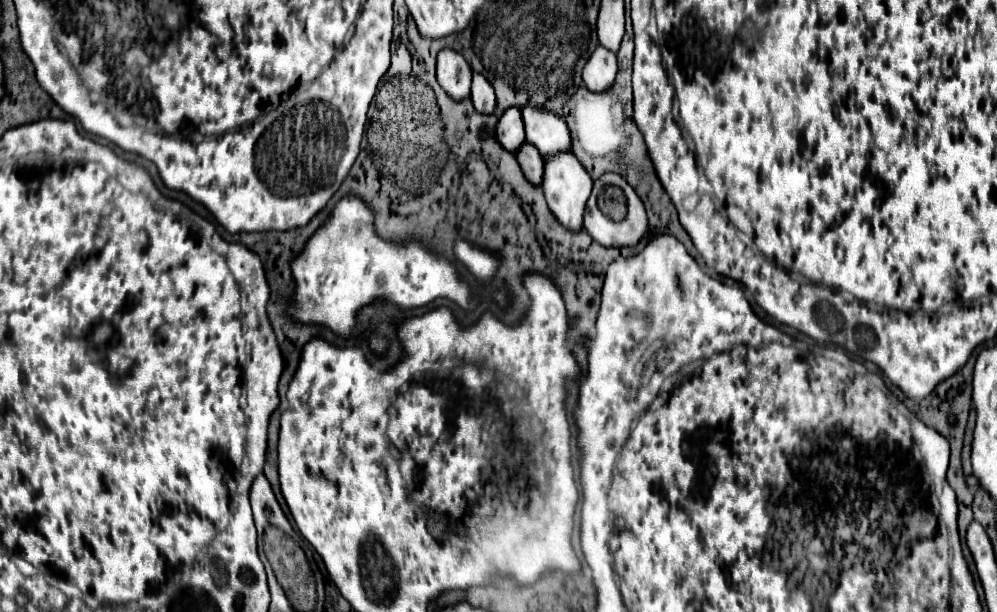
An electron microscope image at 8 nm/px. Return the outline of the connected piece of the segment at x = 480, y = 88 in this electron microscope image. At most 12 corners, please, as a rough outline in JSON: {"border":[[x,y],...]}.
{"border":[[482,74],[472,76],[470,100],[480,114],[492,114],[494,88]]}

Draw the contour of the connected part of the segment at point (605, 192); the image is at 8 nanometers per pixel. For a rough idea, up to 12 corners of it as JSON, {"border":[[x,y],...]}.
{"border":[[620,174],[594,182],[584,230],[602,246],[636,246],[642,200]]}

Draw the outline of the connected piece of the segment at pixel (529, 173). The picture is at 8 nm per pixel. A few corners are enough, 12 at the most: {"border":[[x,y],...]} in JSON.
{"border":[[522,144],[516,160],[534,186],[540,186],[544,158],[532,144]]}

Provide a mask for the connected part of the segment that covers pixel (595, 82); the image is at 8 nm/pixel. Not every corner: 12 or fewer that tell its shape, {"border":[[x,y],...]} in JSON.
{"border":[[598,46],[582,70],[588,90],[612,86],[616,54]]}

